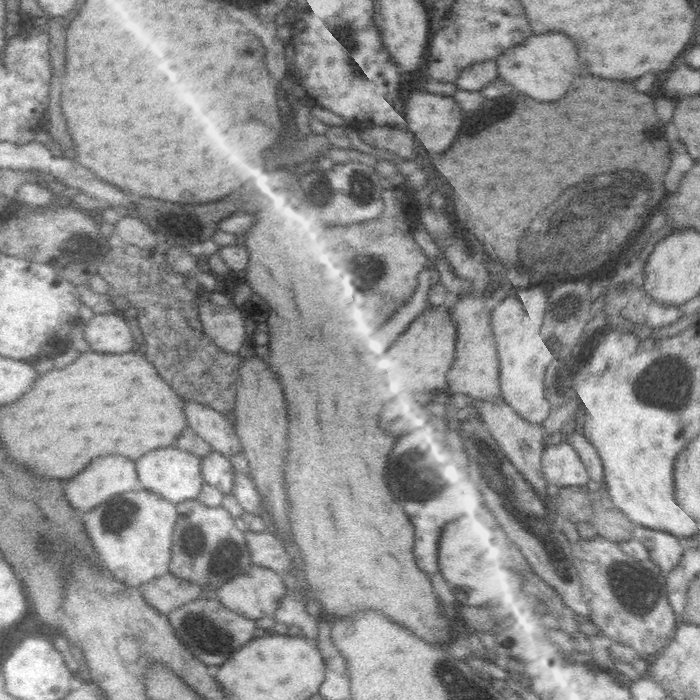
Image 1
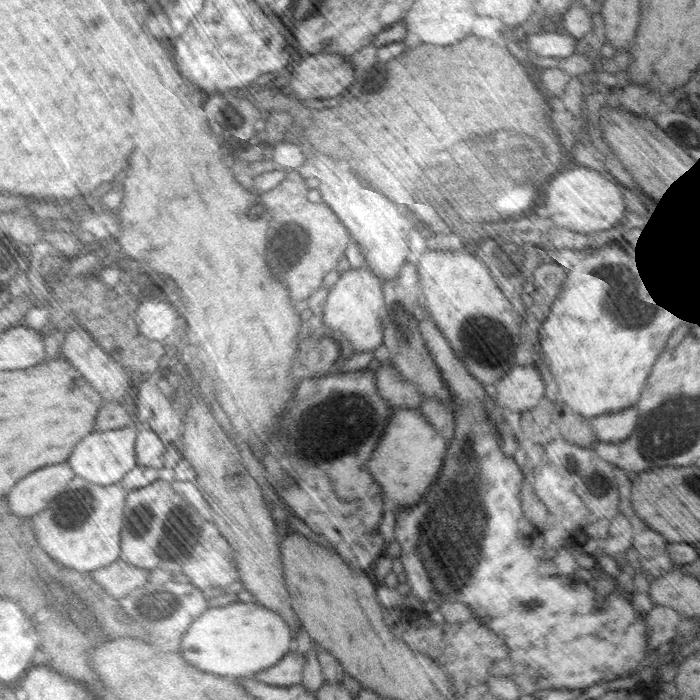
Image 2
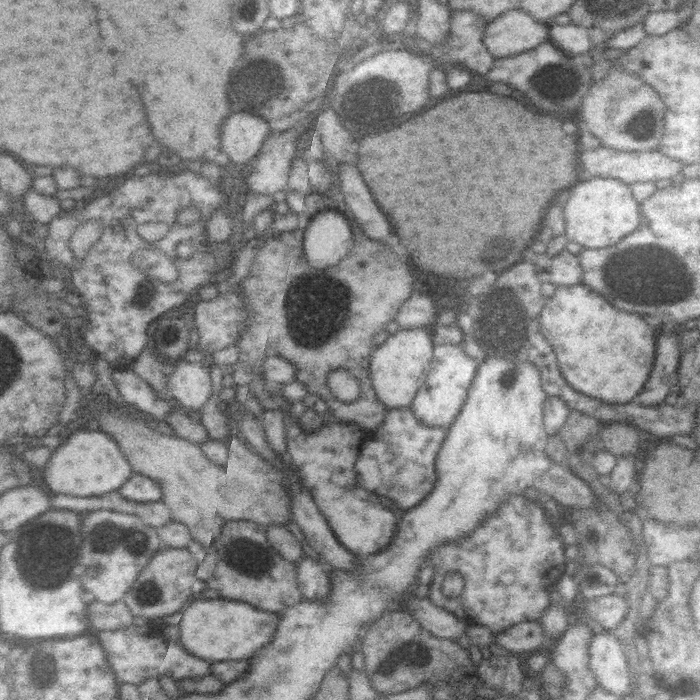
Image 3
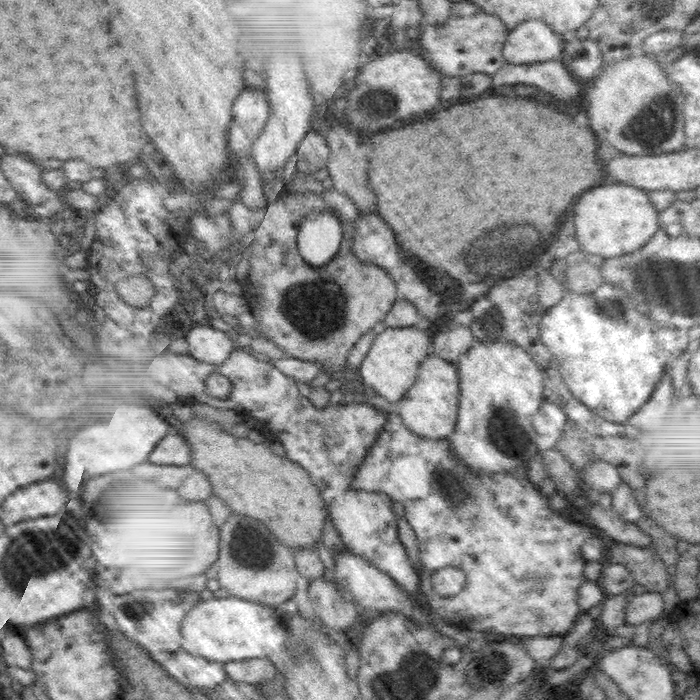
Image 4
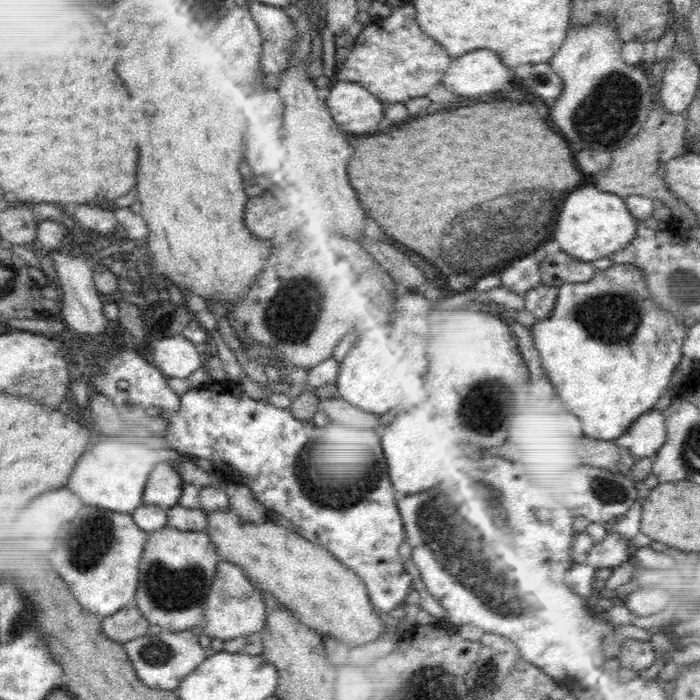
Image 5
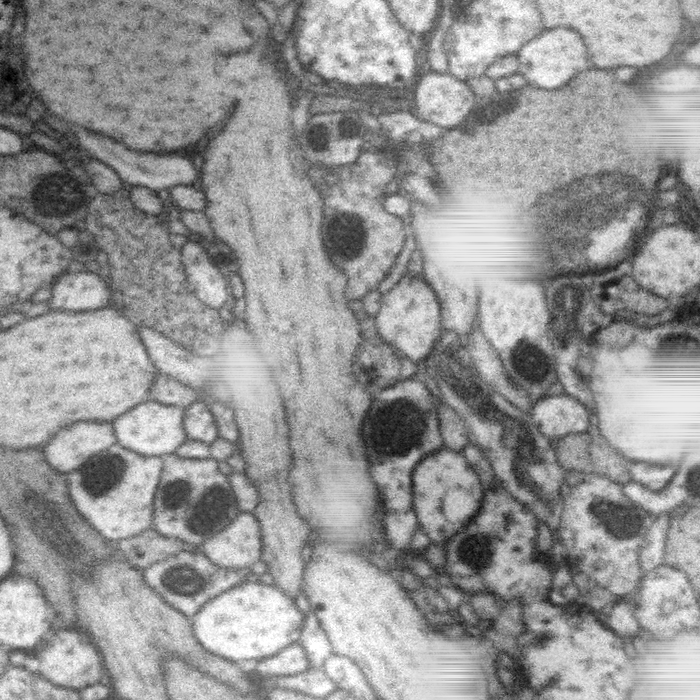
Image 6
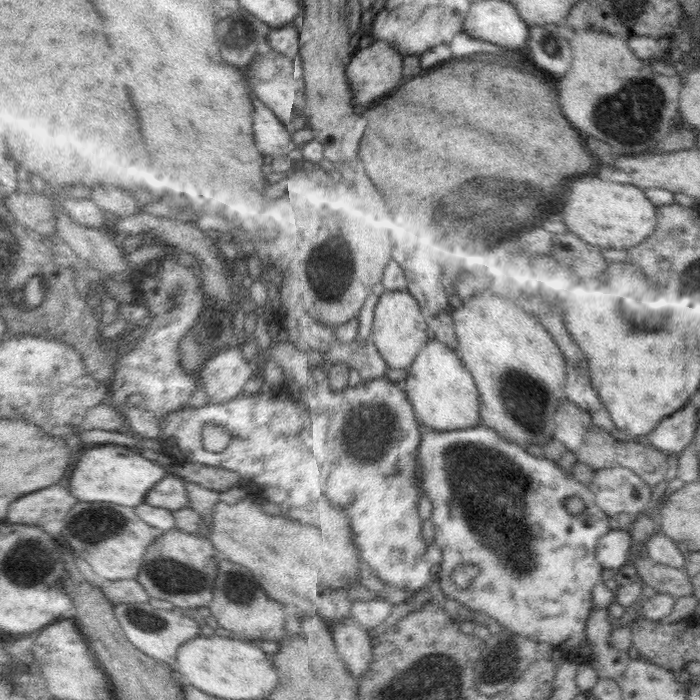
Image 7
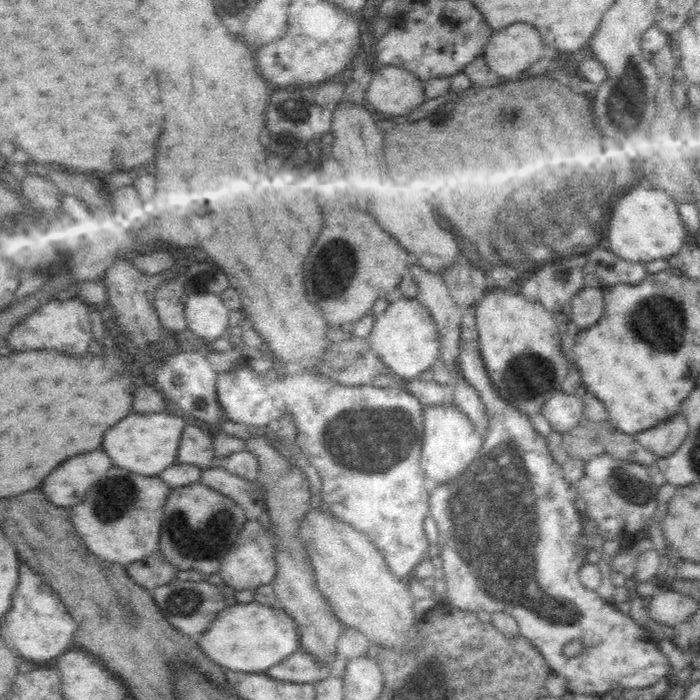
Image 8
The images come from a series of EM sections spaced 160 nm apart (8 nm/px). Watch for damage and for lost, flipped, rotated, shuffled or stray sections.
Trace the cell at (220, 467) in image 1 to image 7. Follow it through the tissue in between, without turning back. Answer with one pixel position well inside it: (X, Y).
(169, 496)

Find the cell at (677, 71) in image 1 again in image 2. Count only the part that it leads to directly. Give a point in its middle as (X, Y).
(554, 45)

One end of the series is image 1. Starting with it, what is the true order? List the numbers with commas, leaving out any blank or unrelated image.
1, 6, 2, 8, 5, 7, 4, 3

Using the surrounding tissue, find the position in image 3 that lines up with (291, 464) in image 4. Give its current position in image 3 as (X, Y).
(282, 467)

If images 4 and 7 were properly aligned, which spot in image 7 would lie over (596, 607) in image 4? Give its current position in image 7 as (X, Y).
(600, 609)

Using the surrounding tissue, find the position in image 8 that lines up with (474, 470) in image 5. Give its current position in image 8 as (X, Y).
(511, 457)

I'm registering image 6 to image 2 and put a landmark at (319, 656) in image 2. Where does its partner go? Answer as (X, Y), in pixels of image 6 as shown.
(323, 649)

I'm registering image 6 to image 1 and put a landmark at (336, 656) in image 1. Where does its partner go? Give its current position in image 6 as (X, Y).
(319, 606)

